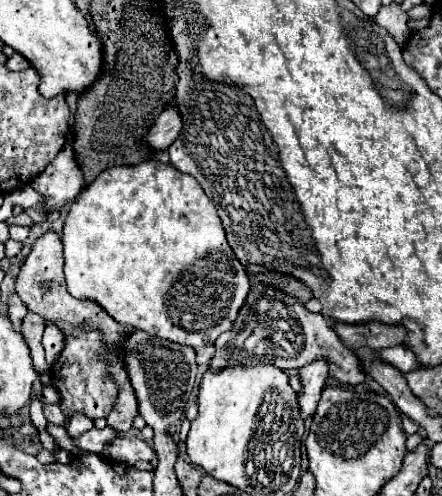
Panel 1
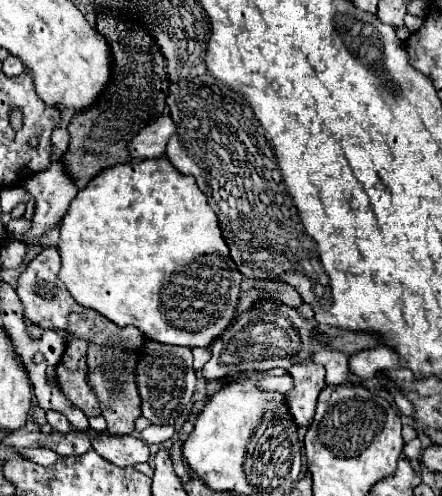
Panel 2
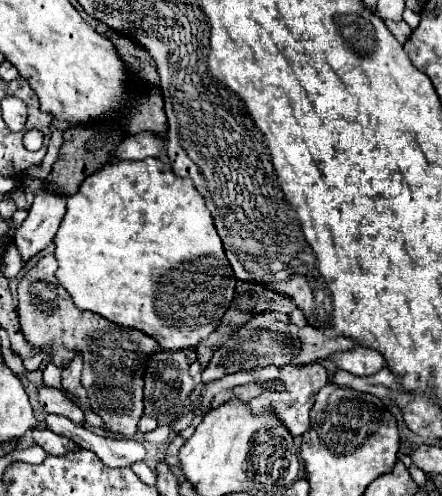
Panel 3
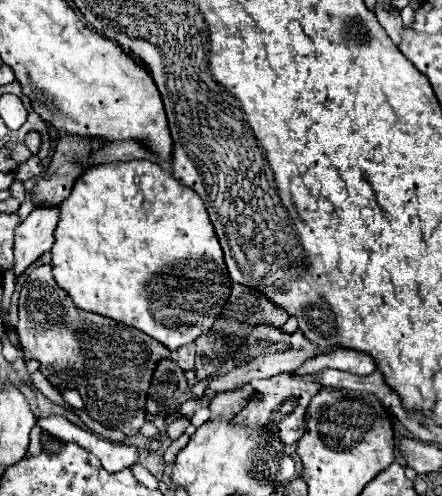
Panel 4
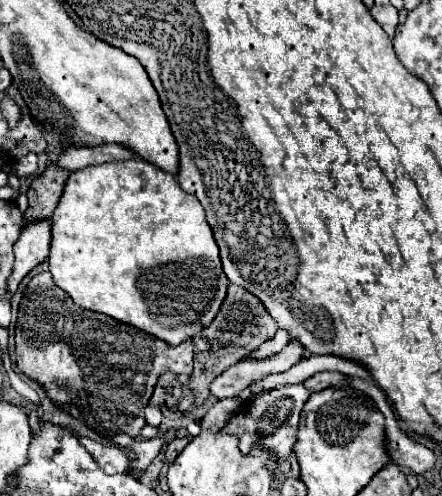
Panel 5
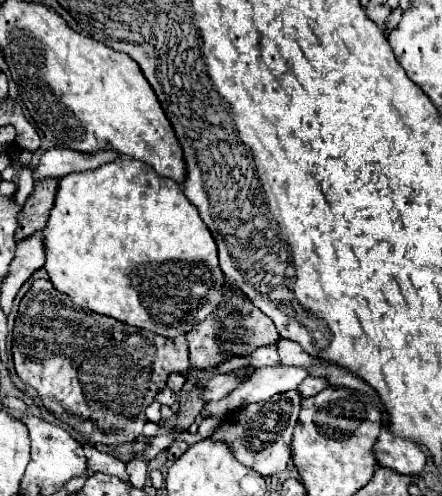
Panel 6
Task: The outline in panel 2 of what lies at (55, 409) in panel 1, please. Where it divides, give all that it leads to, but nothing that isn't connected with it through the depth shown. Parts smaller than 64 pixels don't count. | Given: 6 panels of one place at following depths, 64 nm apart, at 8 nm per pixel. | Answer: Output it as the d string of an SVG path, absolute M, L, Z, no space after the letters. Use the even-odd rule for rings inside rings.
M54 410L46 412L46 420L48 420L48 424L50 424L56 432L62 432L62 434L72 432L72 426L70 426L68 418L66 418L64 414L60 414L60 412L54 412Z

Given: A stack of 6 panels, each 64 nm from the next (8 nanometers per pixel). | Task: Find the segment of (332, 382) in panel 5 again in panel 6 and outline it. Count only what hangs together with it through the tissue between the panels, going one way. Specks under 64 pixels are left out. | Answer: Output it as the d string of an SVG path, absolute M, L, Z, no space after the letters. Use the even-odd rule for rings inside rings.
M308 376L308 378L302 380L302 384L300 384L296 390L300 392L302 398L310 398L310 396L316 396L316 394L318 394L320 390L324 390L324 388L326 388L326 380L324 380L324 378L318 380L318 378Z

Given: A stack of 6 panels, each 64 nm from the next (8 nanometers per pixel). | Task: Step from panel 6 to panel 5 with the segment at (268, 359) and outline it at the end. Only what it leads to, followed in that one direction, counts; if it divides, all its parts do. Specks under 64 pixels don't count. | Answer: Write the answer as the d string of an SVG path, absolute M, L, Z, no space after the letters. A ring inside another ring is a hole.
M278 330L272 340L264 342L264 344L258 346L256 350L252 350L252 352L248 354L248 358L250 358L250 360L266 360L266 358L270 358L270 356L282 352L282 348L288 344L288 340L290 340L290 336L288 336L286 332L280 332L280 330Z

